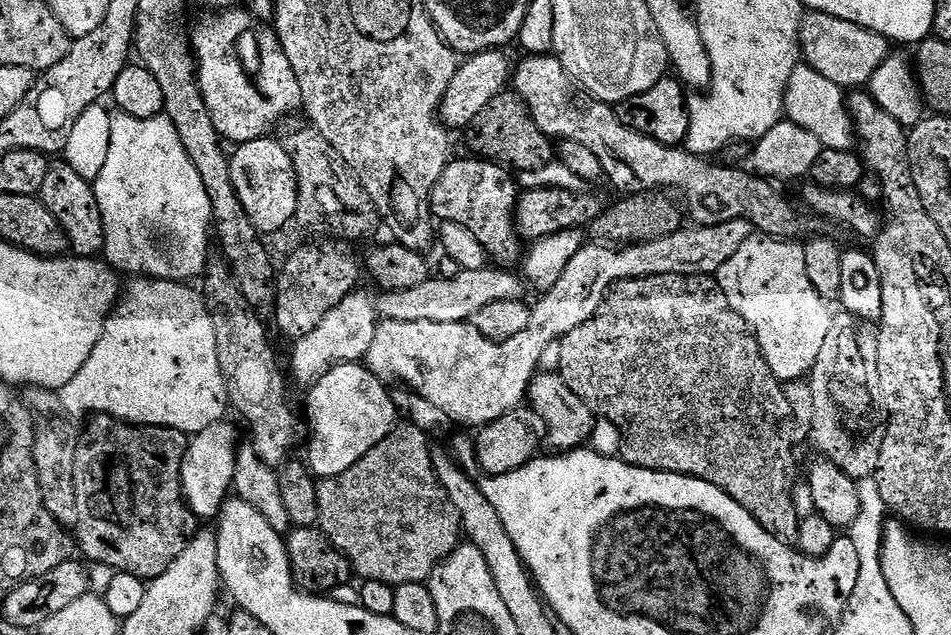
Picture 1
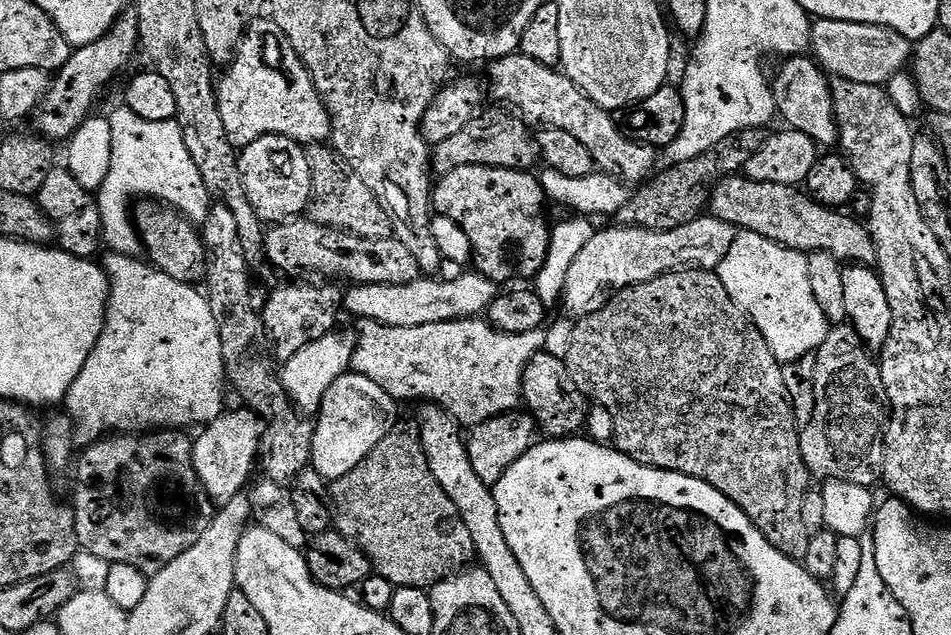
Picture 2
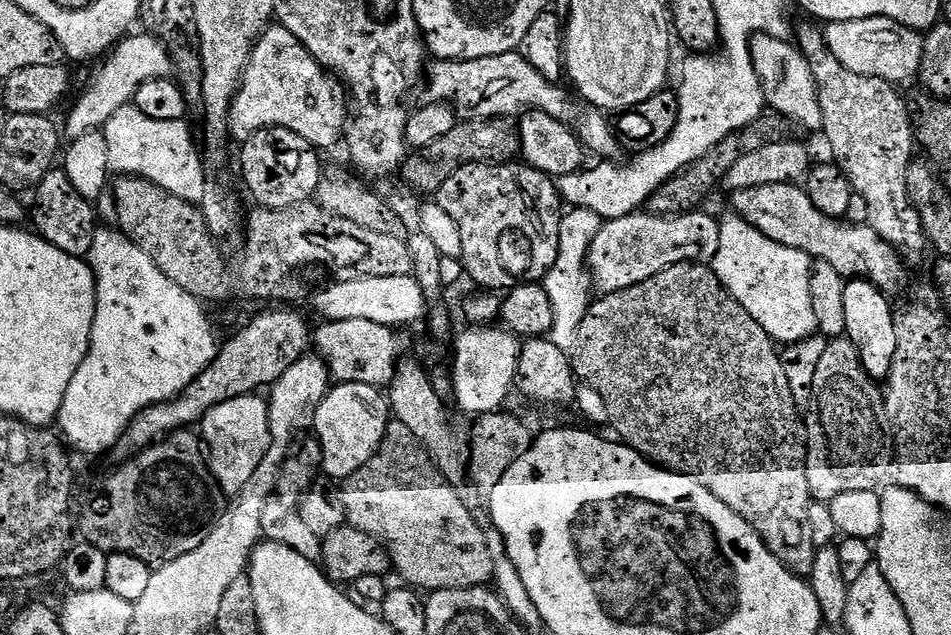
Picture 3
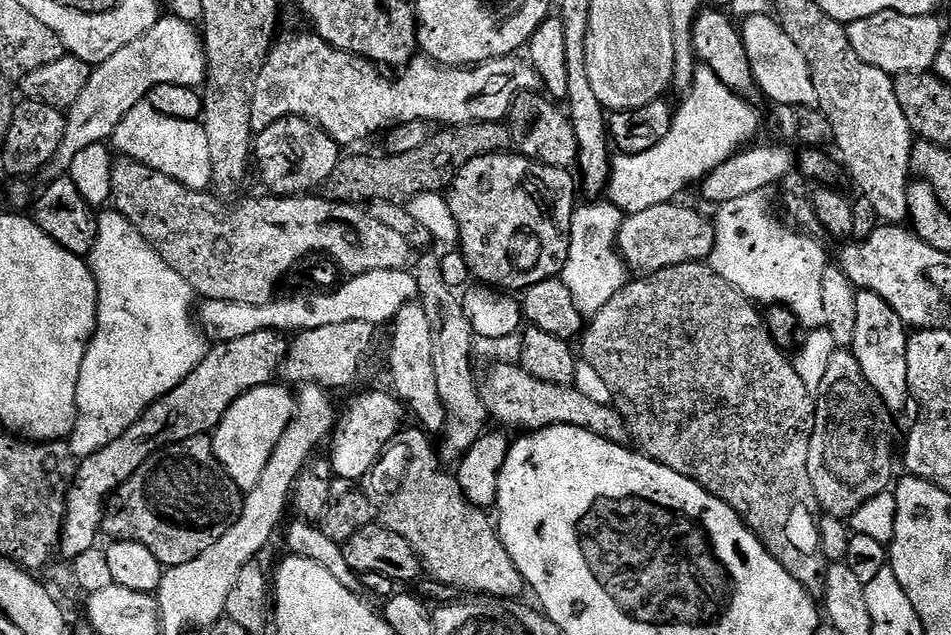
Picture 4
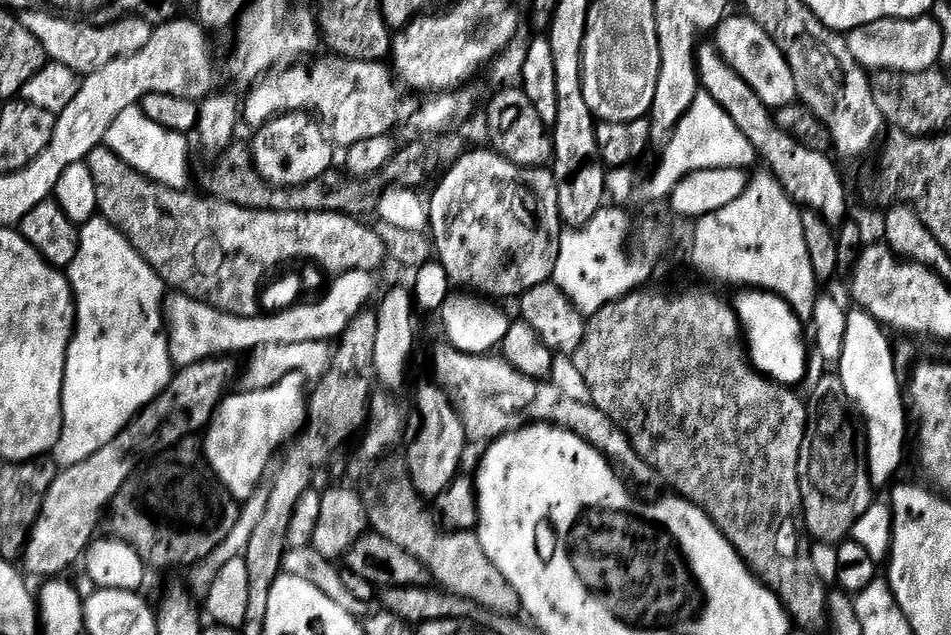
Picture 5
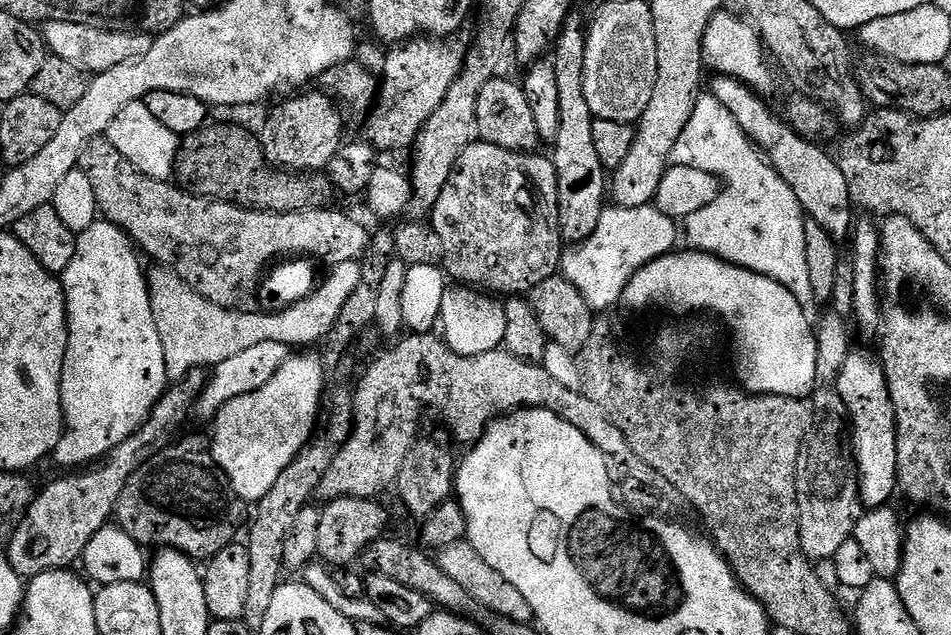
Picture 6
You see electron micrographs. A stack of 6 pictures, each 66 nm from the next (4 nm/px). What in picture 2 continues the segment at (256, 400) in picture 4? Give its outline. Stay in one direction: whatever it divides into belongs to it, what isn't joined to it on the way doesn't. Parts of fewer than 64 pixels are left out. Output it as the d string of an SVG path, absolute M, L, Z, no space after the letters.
M225 410L220 417L203 425L204 432L195 437L192 446L192 465L200 479L200 487L213 505L221 506L243 493L249 485L252 467L257 467L261 455L260 443L265 425L259 416L249 410Z

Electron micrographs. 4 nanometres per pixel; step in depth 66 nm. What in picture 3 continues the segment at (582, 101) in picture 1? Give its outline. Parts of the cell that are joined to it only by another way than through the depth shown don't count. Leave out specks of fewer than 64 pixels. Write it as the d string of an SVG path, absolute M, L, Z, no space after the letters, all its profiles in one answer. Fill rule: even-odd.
M519 50L494 54L490 58L436 60L433 65L426 72L428 92L432 95L429 97L436 102L450 102L461 121L516 118L525 110L534 110L544 111L561 123L572 126L580 116L580 125L575 125L574 131L587 151L589 148L594 155L600 156L596 158L603 158L605 161L615 161L616 155L621 155L620 142L609 117L601 109L591 106L584 106L579 112L572 101L573 93L559 88L559 83L542 78L542 74L538 74L538 70L534 70L534 66L526 62ZM793 182L791 184L767 184L766 186L754 186L750 190L738 190L737 192L732 192L730 198L732 198L733 206L736 207L736 208L733 208L735 215L742 217L742 219L744 219L746 222L748 222L750 224L750 226L756 227L758 231L761 231L762 234L764 234L766 236L766 238L772 239L774 241L774 243L781 243L782 246L792 247L794 250L805 252L807 254L807 256L810 257L813 261L820 260L822 262L828 262L830 265L834 266L834 270L836 270L838 272L838 274L840 276L842 276L843 278L851 278L854 280L868 280L868 281L870 281L871 284L876 286L878 288L878 290L884 292L885 294L893 294L892 292L902 291L904 288L904 283L906 283L908 280L908 272L906 269L904 269L904 263L906 263L905 257L903 255L901 255L901 253L897 252L897 250L894 246L890 246L890 242L886 242L886 238L882 238L882 234L878 234L878 230L874 230L873 228L868 228L867 232L866 232L866 228L863 223L860 223L861 225L860 224L847 224L849 222L847 219L844 219L844 218L843 219L836 219L834 217L827 217L826 214L822 214L822 212L820 210L818 210L818 208L816 206L814 206L814 203L812 203L811 198L809 198L809 196L805 192L805 189L803 187L801 187L801 185L799 183ZM863 232L866 232L866 234L868 235L868 268L860 268L860 235L862 235Z

